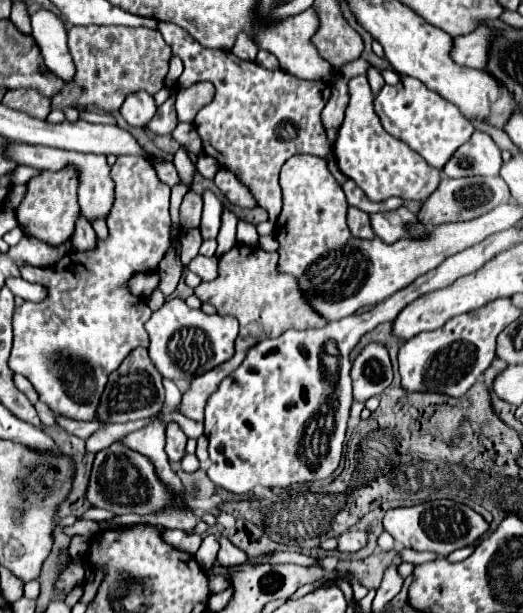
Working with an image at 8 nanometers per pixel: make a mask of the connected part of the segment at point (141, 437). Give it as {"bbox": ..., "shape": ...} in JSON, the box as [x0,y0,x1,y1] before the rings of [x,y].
{"bbox":[122,420,184,494],"shape":[[[154,420],[154,422],[148,424],[146,428],[136,430],[136,432],[132,432],[132,434],[124,436],[122,442],[124,442],[128,448],[132,448],[132,450],[136,450],[136,452],[140,452],[140,454],[144,454],[144,456],[148,456],[148,458],[152,460],[152,464],[156,466],[158,476],[160,476],[176,494],[184,494],[184,486],[182,486],[182,482],[180,482],[178,474],[170,468],[168,456],[166,456],[166,452],[164,452],[164,442],[166,442],[166,440],[164,440],[164,428],[166,428],[166,424]]]}

